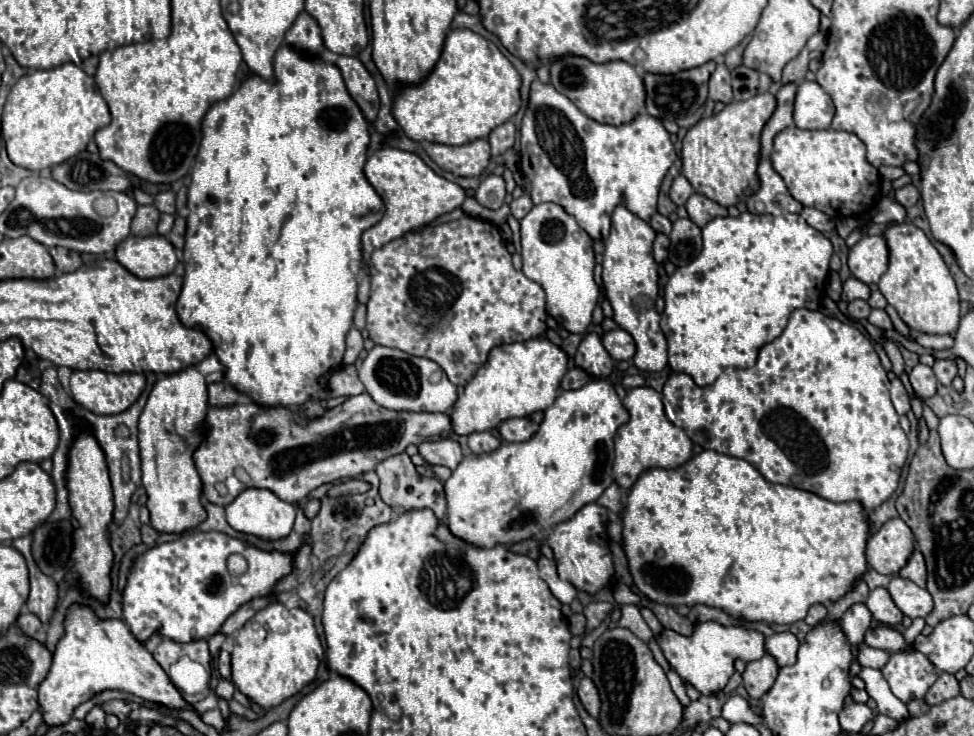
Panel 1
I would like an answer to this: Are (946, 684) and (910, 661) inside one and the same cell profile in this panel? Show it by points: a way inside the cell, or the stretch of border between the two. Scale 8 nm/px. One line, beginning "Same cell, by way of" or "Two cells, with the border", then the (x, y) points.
Two cells, with the border (924, 699), (924, 696), (927, 694), (927, 691), (934, 685), (934, 682), (936, 682), (936, 680), (938, 679), (939, 673)

